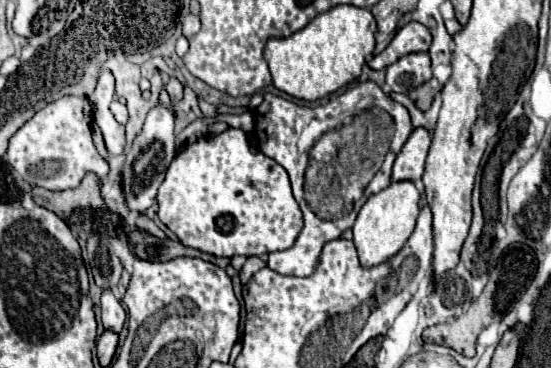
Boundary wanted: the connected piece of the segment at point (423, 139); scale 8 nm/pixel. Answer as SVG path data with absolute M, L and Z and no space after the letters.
M415 128L405 142L399 158L393 166L393 180L419 180L423 176L427 150L431 146L431 134L425 128Z

